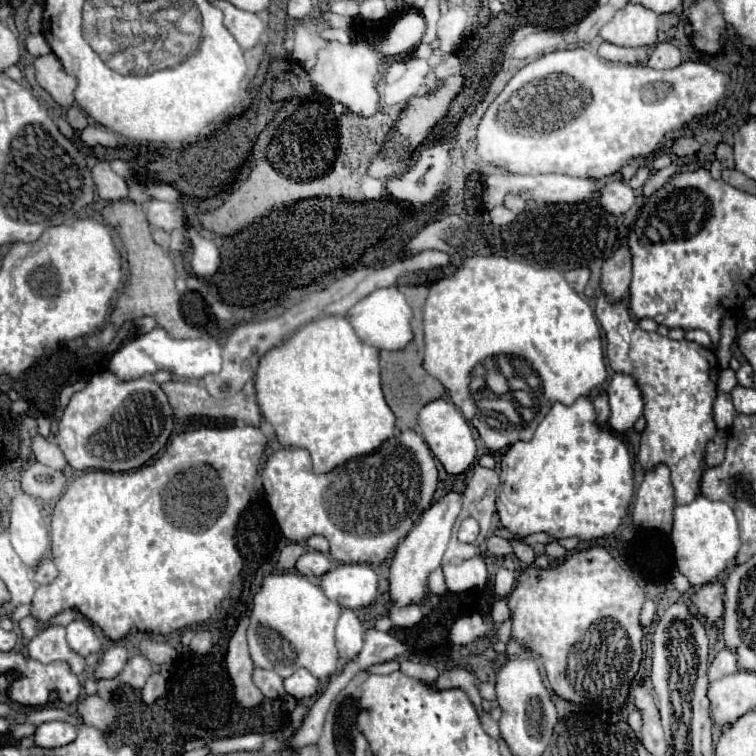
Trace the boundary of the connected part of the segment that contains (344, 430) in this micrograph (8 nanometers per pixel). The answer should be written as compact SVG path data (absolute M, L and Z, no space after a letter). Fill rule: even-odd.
M343 316L313 320L299 328L283 344L271 348L259 362L255 390L261 414L275 428L279 444L309 450L315 472L329 472L353 456L373 452L373 448L379 448L381 440L387 440L395 432L395 414L381 392L379 352L377 348L361 344Z

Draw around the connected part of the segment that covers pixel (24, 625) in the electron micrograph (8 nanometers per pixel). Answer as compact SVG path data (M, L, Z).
M25 616L21 622L19 622L19 628L21 628L21 634L25 640L31 640L39 634L41 630L41 622L35 618L35 616Z

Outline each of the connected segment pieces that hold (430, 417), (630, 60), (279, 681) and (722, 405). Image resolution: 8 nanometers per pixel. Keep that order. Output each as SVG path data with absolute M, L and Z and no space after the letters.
M439 398L439 400L425 404L419 412L419 428L421 428L421 436L429 444L431 452L445 466L445 470L449 474L461 474L473 464L475 454L477 454L475 440L473 440L473 434L471 434L467 420L463 418L461 410L453 402Z
M603 42L599 46L599 56L609 62L621 62L621 64L641 64L647 60L647 48L623 48L609 42Z
M255 668L253 670L253 682L255 682L255 686L261 690L261 694L265 698L281 698L281 696L285 696L283 678L279 674L275 674L273 670Z
M719 392L713 404L713 420L721 430L727 430L733 424L733 418L737 416L737 410L733 408L733 402L729 400L729 394Z

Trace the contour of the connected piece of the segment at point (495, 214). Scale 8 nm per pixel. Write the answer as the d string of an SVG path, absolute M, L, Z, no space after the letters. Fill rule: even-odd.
M497 206L497 208L489 210L489 216L491 216L491 222L497 226L503 226L503 224L509 224L515 220L515 214L511 214L505 206Z

